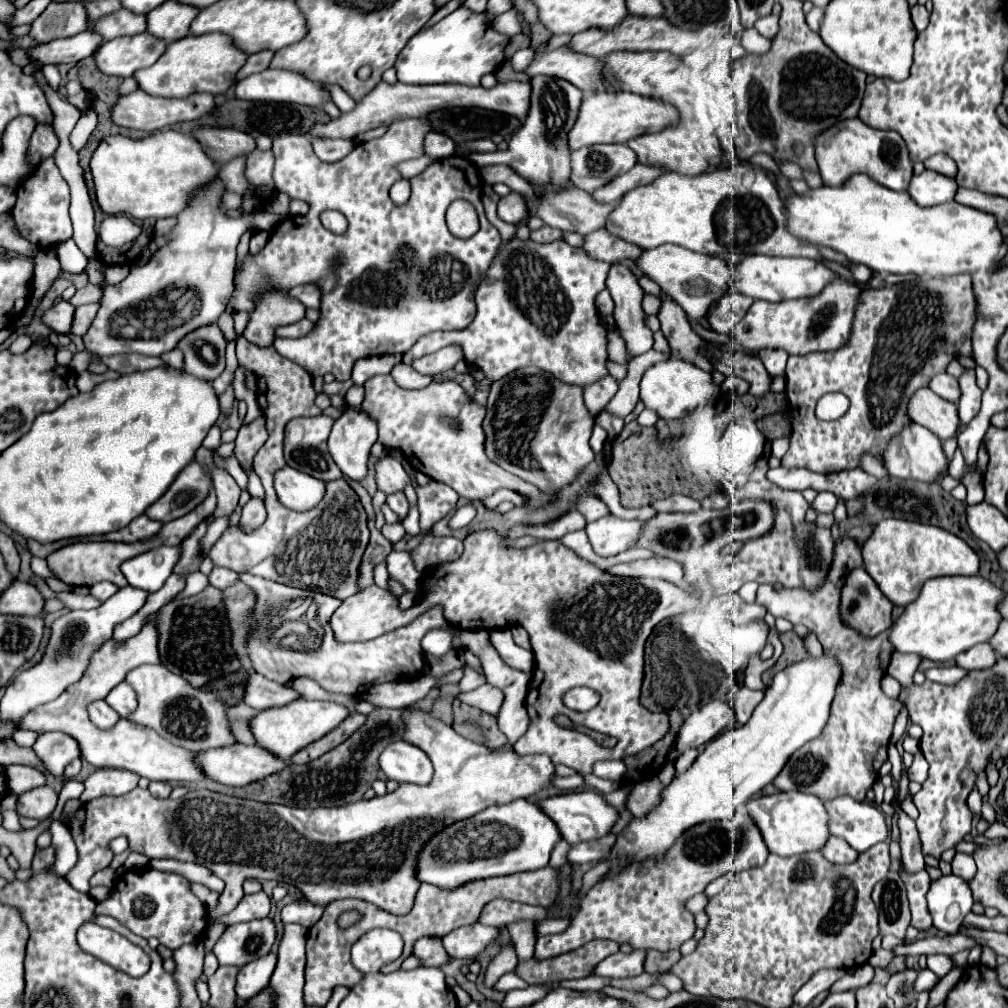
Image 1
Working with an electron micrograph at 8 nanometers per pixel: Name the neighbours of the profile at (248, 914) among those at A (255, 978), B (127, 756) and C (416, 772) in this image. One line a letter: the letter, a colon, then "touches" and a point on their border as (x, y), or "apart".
A: apart
B: apart
C: apart

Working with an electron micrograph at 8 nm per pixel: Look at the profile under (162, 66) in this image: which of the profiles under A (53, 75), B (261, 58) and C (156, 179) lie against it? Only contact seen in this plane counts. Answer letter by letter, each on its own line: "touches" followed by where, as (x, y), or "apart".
A: apart
B: touches (240, 68)
C: apart

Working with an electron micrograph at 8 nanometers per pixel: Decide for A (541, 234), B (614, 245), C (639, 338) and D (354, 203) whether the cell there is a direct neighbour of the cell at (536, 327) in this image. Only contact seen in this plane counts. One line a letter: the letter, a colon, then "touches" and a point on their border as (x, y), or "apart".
A: touches (545, 242)
B: touches (592, 257)
C: touches (607, 275)
D: touches (474, 302)

